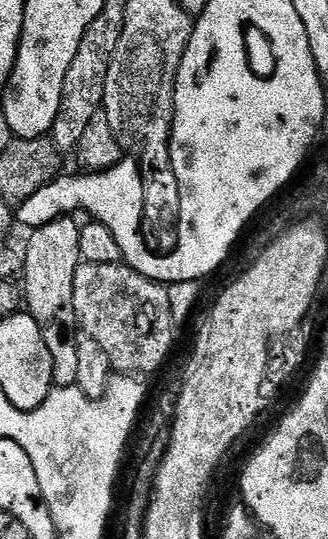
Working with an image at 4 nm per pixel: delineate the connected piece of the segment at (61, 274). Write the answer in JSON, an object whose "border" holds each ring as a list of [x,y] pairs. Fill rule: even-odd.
{"border":[[[62,218],[42,228],[32,229],[28,237],[26,252],[23,255],[23,304],[29,316],[35,318],[43,342],[55,336],[57,350],[63,346],[63,358],[78,362],[79,325],[75,314],[75,270],[83,261],[80,254],[80,232],[78,222],[73,218]],[[26,304],[26,305],[25,305]]]}

